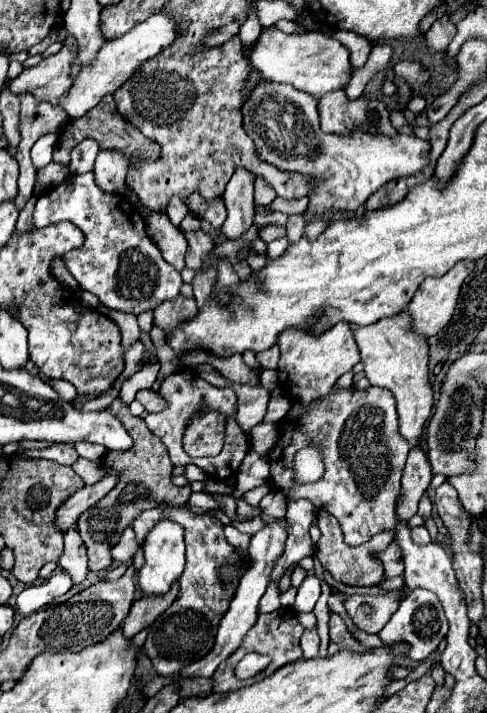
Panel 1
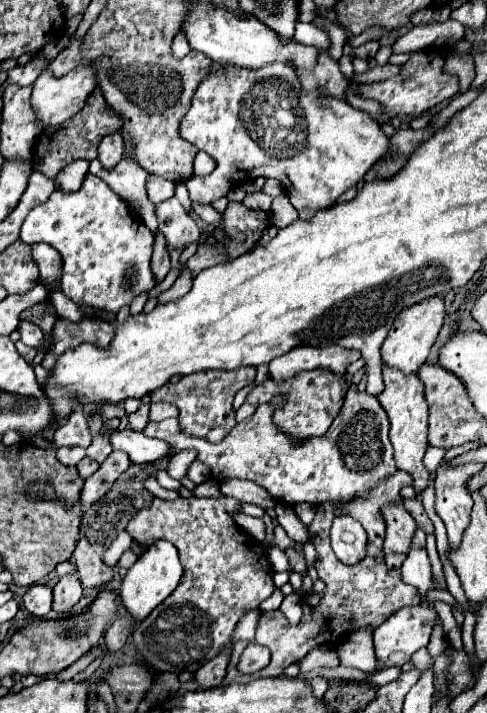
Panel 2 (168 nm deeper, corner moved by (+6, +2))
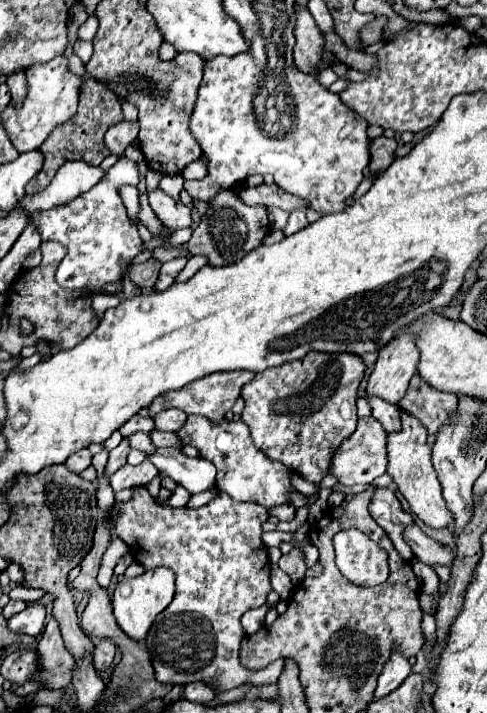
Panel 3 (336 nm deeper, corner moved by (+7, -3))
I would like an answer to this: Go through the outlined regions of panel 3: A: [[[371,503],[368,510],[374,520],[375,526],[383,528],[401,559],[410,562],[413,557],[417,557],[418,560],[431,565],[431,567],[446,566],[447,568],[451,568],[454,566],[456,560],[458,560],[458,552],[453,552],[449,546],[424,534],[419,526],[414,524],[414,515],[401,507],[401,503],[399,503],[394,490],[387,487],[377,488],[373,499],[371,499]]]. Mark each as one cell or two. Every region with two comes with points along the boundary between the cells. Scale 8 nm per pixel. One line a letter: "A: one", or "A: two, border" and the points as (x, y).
A: two, border (413, 522), (403, 533), (403, 536), (414, 556)

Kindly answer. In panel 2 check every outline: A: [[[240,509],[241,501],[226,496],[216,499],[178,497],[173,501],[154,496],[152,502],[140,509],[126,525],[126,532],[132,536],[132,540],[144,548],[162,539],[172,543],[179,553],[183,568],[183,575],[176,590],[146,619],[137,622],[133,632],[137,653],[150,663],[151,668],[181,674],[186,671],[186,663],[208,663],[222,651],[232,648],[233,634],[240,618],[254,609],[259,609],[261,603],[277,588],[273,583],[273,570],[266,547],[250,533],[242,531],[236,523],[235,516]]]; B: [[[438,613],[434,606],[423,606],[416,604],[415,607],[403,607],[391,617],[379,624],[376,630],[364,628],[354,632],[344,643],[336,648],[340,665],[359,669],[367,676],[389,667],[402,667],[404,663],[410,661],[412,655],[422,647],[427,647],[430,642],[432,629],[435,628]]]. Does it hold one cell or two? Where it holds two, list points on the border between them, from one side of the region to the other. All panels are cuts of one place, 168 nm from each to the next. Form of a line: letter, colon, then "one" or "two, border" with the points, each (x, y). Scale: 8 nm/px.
A: one
B: two, border (373, 630), (372, 645), (375, 666), (377, 668)

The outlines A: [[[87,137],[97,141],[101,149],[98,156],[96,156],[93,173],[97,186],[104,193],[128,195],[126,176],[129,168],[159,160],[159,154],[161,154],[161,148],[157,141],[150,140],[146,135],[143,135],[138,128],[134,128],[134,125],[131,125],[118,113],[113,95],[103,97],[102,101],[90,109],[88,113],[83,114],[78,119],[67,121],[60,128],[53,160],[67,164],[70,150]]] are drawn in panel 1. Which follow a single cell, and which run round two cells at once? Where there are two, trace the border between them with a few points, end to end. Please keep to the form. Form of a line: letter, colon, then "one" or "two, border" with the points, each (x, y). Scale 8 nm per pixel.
A: two, border (101, 151), (116, 150), (121, 152), (127, 158), (130, 166)

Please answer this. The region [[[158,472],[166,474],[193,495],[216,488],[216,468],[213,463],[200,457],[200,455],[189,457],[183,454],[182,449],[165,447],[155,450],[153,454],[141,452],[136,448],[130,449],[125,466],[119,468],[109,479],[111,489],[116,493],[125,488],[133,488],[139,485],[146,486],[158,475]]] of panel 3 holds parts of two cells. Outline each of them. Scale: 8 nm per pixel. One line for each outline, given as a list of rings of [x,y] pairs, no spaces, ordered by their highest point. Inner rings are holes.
[[[176,447],[159,448],[153,454],[130,449],[127,463],[133,466],[148,461],[158,472],[162,472],[186,488],[190,494],[198,494],[216,488],[216,468],[213,463],[197,455],[189,457]]]
[[[148,461],[136,466],[126,463],[125,466],[122,466],[115,474],[111,475],[109,481],[111,489],[116,493],[125,488],[133,488],[139,485],[146,486],[157,475],[157,468]]]

